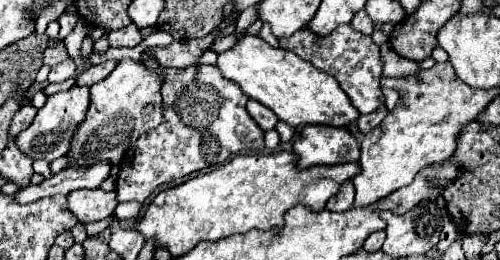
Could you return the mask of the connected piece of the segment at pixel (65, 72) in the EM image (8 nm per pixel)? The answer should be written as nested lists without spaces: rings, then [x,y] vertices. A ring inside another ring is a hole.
[[[68,58],[68,60],[64,60],[62,64],[58,64],[58,66],[52,68],[52,72],[48,74],[48,82],[64,82],[64,80],[68,80],[68,78],[74,74],[74,70],[76,70],[76,66],[74,66],[74,62]]]

